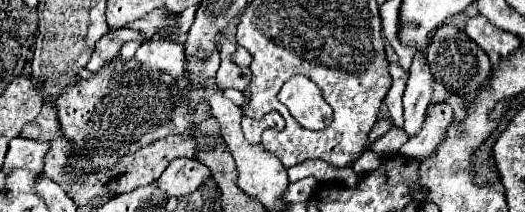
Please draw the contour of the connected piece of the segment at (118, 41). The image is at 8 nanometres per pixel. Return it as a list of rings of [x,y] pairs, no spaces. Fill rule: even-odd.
[[[118,29],[118,31],[106,33],[106,35],[96,43],[96,49],[94,49],[94,53],[92,53],[86,69],[90,69],[92,73],[96,73],[102,65],[110,63],[110,59],[116,59],[116,57],[120,55],[122,43],[134,41],[134,39],[146,41],[146,37],[140,35],[140,31],[134,31],[134,29]]]

